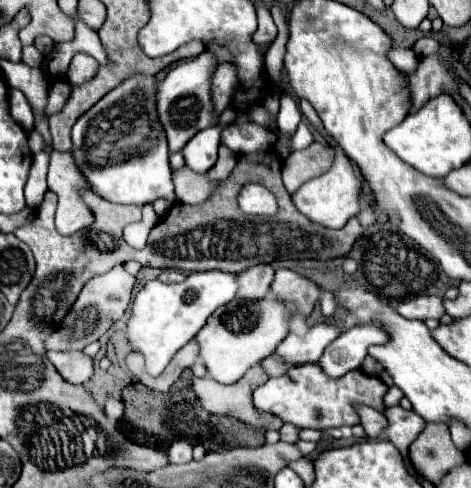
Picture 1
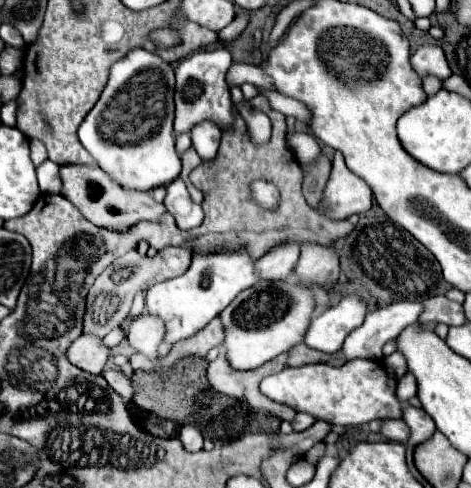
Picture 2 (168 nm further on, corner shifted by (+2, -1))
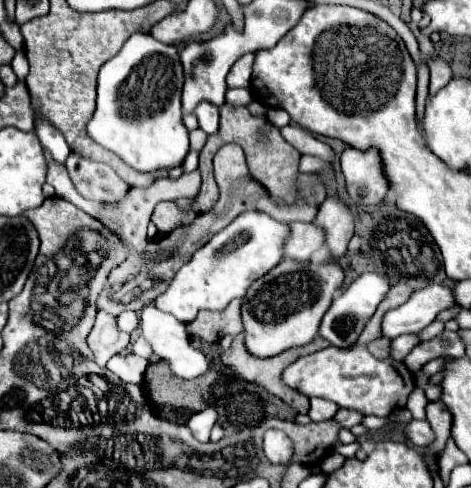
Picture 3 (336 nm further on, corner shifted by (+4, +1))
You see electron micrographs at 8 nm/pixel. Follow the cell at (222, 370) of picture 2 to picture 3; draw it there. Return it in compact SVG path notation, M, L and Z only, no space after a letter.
M239 333L239 335L235 335L235 339L233 339L231 347L221 355L221 361L223 361L223 365L231 367L231 369L233 369L233 373L235 373L239 379L243 379L243 381L247 381L247 383L255 383L255 385L263 387L267 393L271 393L271 395L279 397L281 401L285 401L287 405L291 405L297 413L303 413L303 415L305 415L305 413L307 413L309 399L307 399L307 397L303 397L301 393L295 393L293 389L287 389L287 387L279 381L279 377L281 377L281 371L283 371L287 365L291 365L291 363L293 363L293 361L297 361L299 357L305 357L305 355L309 355L309 353L315 353L315 351L323 349L323 347L327 347L327 341L323 341L323 337L315 337L315 341L311 341L311 343L303 345L303 347L291 347L291 349L287 349L287 351L285 351L285 353L281 353L281 355L267 357L267 359L257 359L257 357L251 357L251 355L247 353L247 349L243 349L243 333Z

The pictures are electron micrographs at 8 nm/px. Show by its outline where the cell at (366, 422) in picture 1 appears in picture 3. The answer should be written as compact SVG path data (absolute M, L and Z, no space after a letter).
M415 419L409 421L405 425L405 435L417 447L425 447L433 441L433 433L431 433L431 427L427 425L427 421L415 421Z

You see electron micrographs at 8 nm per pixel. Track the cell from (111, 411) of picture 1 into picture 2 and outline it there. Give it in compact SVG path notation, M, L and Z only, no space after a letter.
M107 369L103 371L107 383L125 399L125 401L131 401L133 397L133 385L131 385L131 377L127 377L121 369Z

